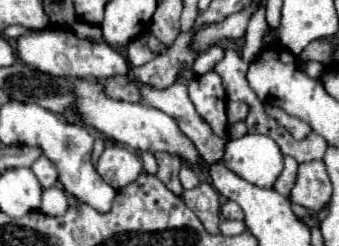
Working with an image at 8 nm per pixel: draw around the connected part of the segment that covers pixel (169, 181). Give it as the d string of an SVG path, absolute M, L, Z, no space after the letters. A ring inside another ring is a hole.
M154 153L156 161L158 161L158 167L160 167L160 173L158 177L162 179L162 183L174 193L174 195L182 195L184 189L180 185L180 179L178 179L178 171L180 171L180 157L178 155L172 155L172 153Z

